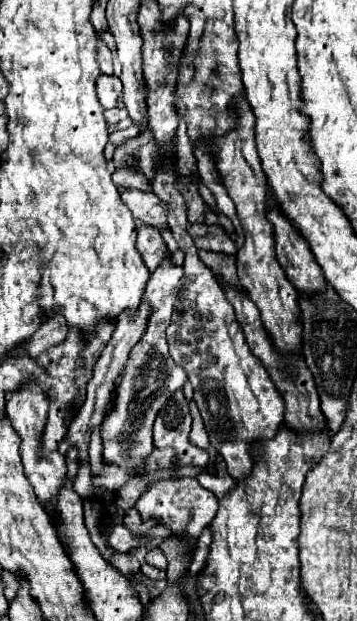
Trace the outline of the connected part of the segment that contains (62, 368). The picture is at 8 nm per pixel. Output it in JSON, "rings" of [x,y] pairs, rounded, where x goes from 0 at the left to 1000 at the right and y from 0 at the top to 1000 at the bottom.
{"rings":[[[196,531],[185,548],[174,554],[146,557],[140,564],[118,567],[106,573],[106,583],[118,583],[118,589],[129,589],[129,599],[146,609],[146,622],[140,622],[140,657],[134,657],[134,683],[129,683],[129,705],[123,705],[123,718],[118,718],[118,731],[140,731],[146,725],[162,725],[162,715],[174,712],[179,699],[185,699],[185,680],[179,670],[190,660],[218,663],[224,654],[235,651],[235,638],[241,638],[241,618],[258,609],[258,596],[246,596],[230,609],[207,609],[207,583],[218,580],[218,570],[230,570],[235,564],[235,551],[218,551],[218,531]]]}

